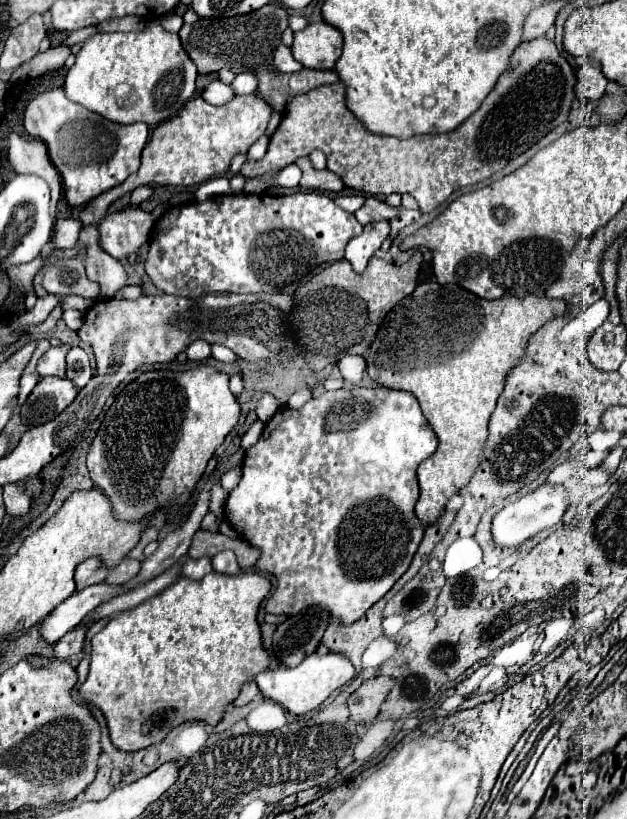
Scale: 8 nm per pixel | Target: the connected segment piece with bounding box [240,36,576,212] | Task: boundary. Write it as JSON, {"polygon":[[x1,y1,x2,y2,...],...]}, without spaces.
{"polygon":[[544,36,522,42,514,56,512,64,506,74,500,76,498,84,494,90,486,96,482,106,464,122,460,124,454,132,448,132,444,136,414,136,414,138,394,138,394,136,380,136,364,128,364,124,346,108,346,88,342,82,336,84,326,84,320,88,314,88,312,92,300,94,292,98,286,104,286,110,282,114,282,120,276,128,276,132,270,136,268,152,260,160,246,160,242,166,242,174,246,178,258,178,262,174,278,172,284,166,292,164,300,156,310,156,310,152,320,150,326,154,328,160,328,170,338,174,342,182,348,188,366,192,366,194,410,194,416,198,420,204,422,212,432,212,438,208,454,190,472,186,476,182,482,182,490,178,494,172,502,170,510,160,526,152,530,146,534,146,540,138,544,138,550,130,560,126,568,114,570,114,570,104,576,98,574,92,576,76,566,62,566,58,558,52,556,44]]}

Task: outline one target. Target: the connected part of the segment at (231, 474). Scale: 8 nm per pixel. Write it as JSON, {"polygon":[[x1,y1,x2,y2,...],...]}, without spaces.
{"polygon":[[236,464,234,468,230,468,224,476,222,476,222,480,220,480,220,484,222,484,222,488,226,490,226,492,230,492,236,484,238,484,238,480,240,480,240,476,242,476,242,464]]}

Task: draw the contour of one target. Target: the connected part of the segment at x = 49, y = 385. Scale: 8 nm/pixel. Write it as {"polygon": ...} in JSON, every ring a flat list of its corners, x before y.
{"polygon":[[42,378,20,408,22,424,32,428,54,420,68,404,72,404,76,394,78,390,68,378]]}

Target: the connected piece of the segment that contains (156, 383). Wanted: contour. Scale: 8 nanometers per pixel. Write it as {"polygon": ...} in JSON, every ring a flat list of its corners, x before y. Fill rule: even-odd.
{"polygon":[[198,364,186,372,144,372,116,396,114,404,106,412,88,452,86,464,90,478,94,486,98,486,108,500,112,500,112,512,122,522,138,522,166,504,180,510,192,496,208,460,224,442,226,434,236,426,238,416,240,406,228,388,228,376,208,364]]}

